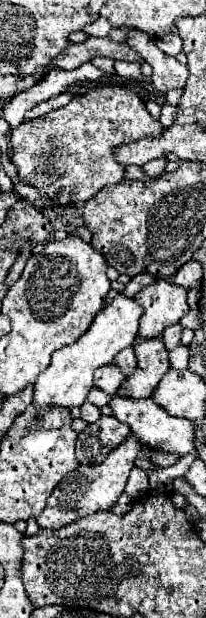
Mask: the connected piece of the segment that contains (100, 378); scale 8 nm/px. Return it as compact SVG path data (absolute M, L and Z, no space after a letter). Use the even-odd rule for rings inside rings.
M115 363L105 365L105 367L99 367L95 371L95 385L101 391L109 393L109 395L117 393L117 389L123 385L123 381L125 381L125 375L121 373L121 369Z

